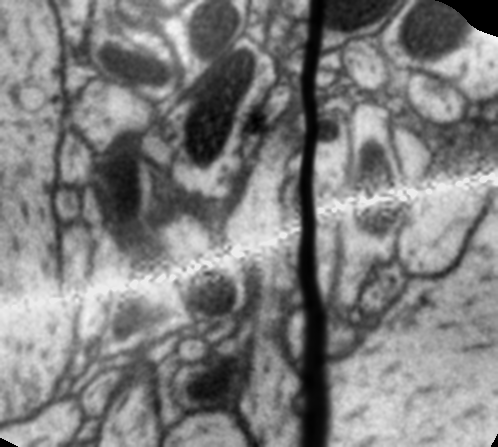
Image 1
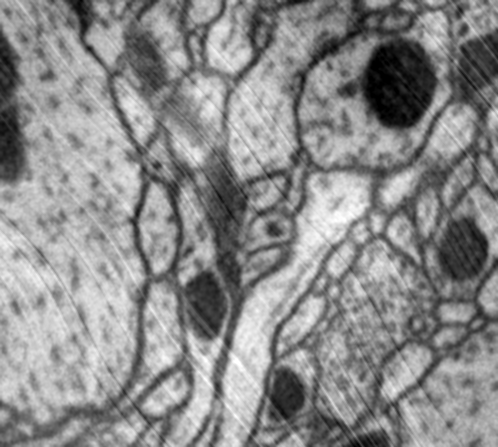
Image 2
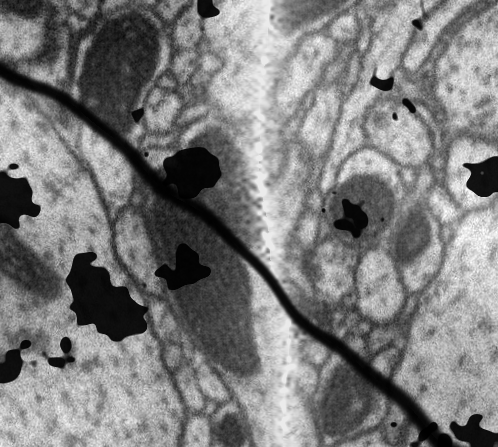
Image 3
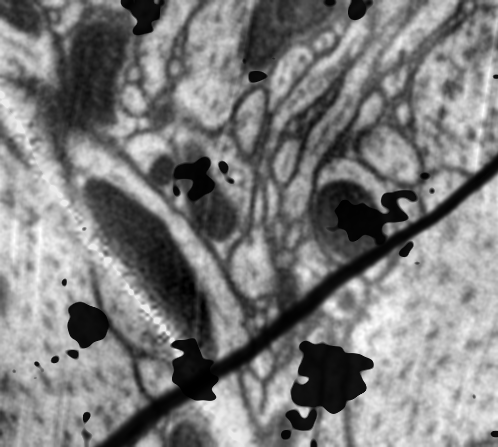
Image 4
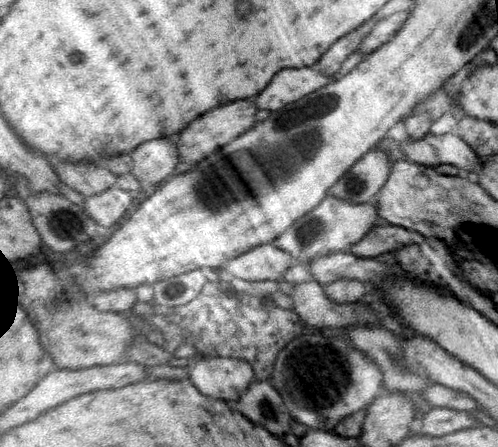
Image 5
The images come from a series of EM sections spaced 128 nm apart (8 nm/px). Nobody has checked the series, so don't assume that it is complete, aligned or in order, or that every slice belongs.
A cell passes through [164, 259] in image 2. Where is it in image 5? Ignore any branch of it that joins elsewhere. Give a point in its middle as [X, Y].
[288, 86]

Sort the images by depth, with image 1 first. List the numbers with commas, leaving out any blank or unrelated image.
1, 3, 4, 5, 2

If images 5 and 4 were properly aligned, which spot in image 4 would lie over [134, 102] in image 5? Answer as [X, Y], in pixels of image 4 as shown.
[100, 413]

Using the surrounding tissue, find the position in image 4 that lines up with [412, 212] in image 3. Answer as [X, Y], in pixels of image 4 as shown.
[392, 227]

